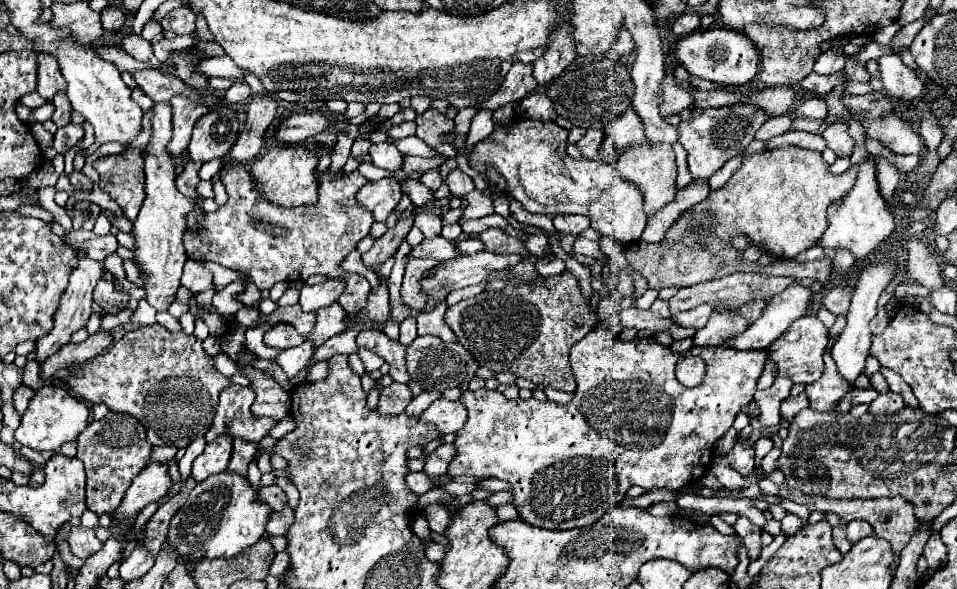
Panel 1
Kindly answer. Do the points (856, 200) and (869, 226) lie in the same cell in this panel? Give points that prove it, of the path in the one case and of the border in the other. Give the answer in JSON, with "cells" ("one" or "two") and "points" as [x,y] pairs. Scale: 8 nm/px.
{"cells":"one","points":[[857,213]]}

